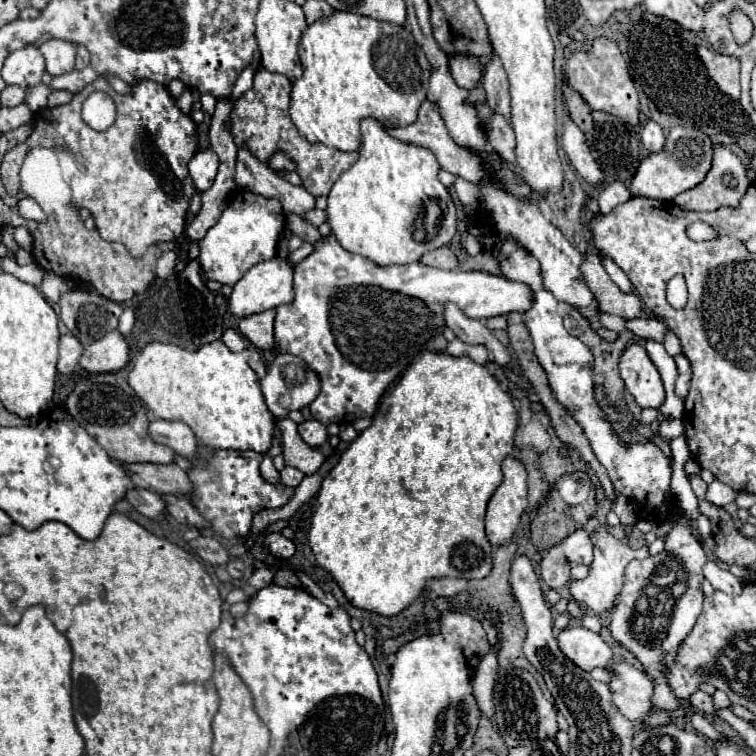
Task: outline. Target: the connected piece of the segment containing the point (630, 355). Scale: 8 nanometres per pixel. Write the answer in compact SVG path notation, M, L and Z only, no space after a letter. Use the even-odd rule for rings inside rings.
M630 344L622 352L618 368L624 388L640 408L660 408L664 402L664 384L640 344Z

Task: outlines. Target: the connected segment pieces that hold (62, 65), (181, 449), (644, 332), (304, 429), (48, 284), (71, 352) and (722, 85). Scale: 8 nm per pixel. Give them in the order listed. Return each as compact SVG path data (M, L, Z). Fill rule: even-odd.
M48 40L40 46L40 52L46 60L46 72L50 76L60 76L74 70L76 46L64 40Z
M150 420L148 432L152 440L170 446L176 454L184 458L192 458L196 452L196 438L190 426L184 422L170 422L170 420Z
M636 318L636 320L628 320L626 328L632 330L634 334L638 334L640 338L646 340L654 340L654 342L664 342L666 336L666 326L658 320L658 318Z
M310 420L310 422L302 422L298 426L298 432L302 436L302 440L312 446L312 448L320 448L326 440L328 440L328 432L326 426L320 424L318 420Z
M46 272L44 274L44 280L42 280L42 294L46 296L46 300L48 302L52 302L52 304L58 304L58 300L60 300L60 296L64 294L64 292L70 292L70 290L74 290L74 284L68 280L68 278L62 278L62 276L56 276L54 272Z
M60 336L60 358L58 358L58 372L62 374L72 374L78 366L78 360L82 356L82 344L72 336Z
M698 46L696 54L708 70L708 76L716 82L716 86L728 94L730 98L740 98L740 62L732 56L722 56L712 48Z

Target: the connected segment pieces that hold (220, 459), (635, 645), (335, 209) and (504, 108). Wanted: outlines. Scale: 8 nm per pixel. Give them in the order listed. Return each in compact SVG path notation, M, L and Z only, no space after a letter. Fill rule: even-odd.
M216 450L204 466L192 466L188 470L188 478L194 488L192 494L188 494L188 500L208 522L208 528L212 528L218 536L228 540L246 538L250 534L254 514L264 508L282 508L294 496L294 488L266 482L260 474L260 462L262 454L256 452Z
M684 514L674 522L672 532L664 538L666 548L656 556L644 560L632 560L626 568L624 586L618 596L618 606L612 616L610 632L616 642L626 650L634 652L644 664L646 674L654 682L654 708L656 710L678 710L678 700L664 680L664 664L672 660L672 652L680 646L680 640L696 624L696 616L702 608L702 566L708 562L702 546L694 540Z
M372 118L362 120L362 136L364 136L364 142L360 148L358 162L334 182L334 186L328 194L328 208L326 208L328 224L332 228L334 238L340 242L340 246L348 252L356 252L356 254L372 260L378 266L392 266L392 264L418 262L422 254L448 244L456 234L456 206L454 206L446 186L438 180L440 166L438 166L436 158L432 156L432 152L388 136L386 130ZM424 198L440 198L444 210L442 210L442 224L438 228L438 234L426 242L418 242L418 240L414 240L412 230L414 230L414 220L418 218L418 214L424 206Z
M496 54L490 56L490 62L484 68L482 86L486 90L488 106L510 120L510 94L508 94L508 78L502 68L502 62Z

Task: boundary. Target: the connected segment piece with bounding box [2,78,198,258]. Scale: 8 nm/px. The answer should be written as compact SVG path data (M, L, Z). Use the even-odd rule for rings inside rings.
M98 78L92 84L88 84L82 92L74 94L70 104L64 104L64 106L58 106L52 110L44 108L44 110L36 112L34 132L30 134L30 138L26 142L14 146L12 150L8 150L2 158L2 182L4 182L6 192L10 196L16 196L20 190L18 172L20 172L20 166L24 162L26 152L32 148L50 148L50 146L60 144L60 148L72 152L76 156L76 160L84 166L84 174L80 174L72 180L74 204L78 208L88 208L92 212L92 216L96 218L96 228L104 240L120 242L128 248L128 252L134 258L140 258L146 254L148 246L158 244L158 242L166 242L166 240L176 240L184 232L188 202L196 192L196 186L190 180L186 166L188 166L190 158L196 154L198 136L196 136L196 124L190 120L190 116L180 112L180 108L176 106L174 98L170 96L170 92L164 84L156 84L152 80L142 80L140 84L134 84L132 88L134 88L134 94L126 94L126 96L114 94L112 86L106 82L106 78ZM94 90L106 92L114 100L116 110L118 110L116 122L104 132L92 130L80 118L82 102Z

